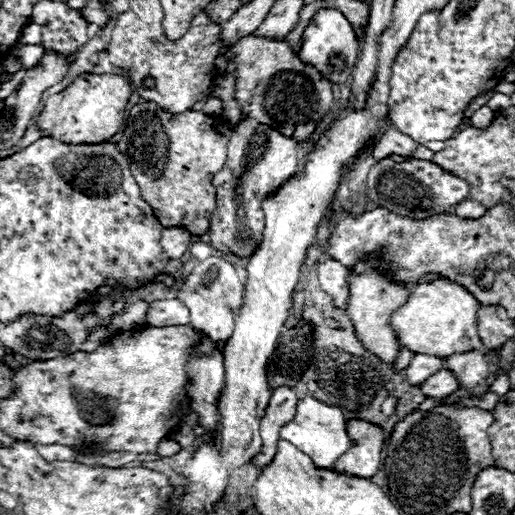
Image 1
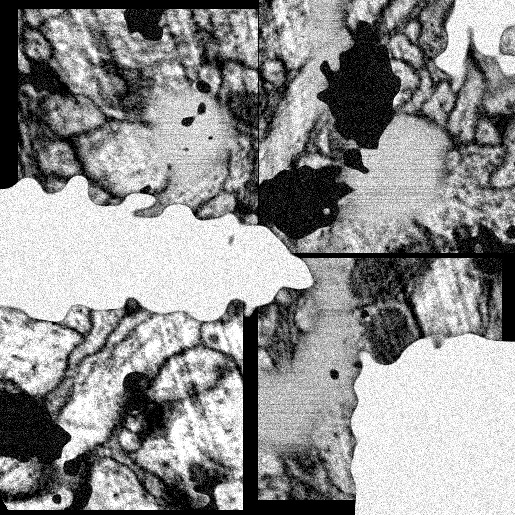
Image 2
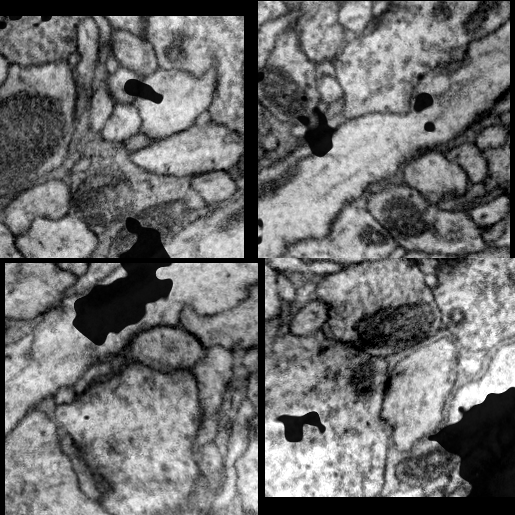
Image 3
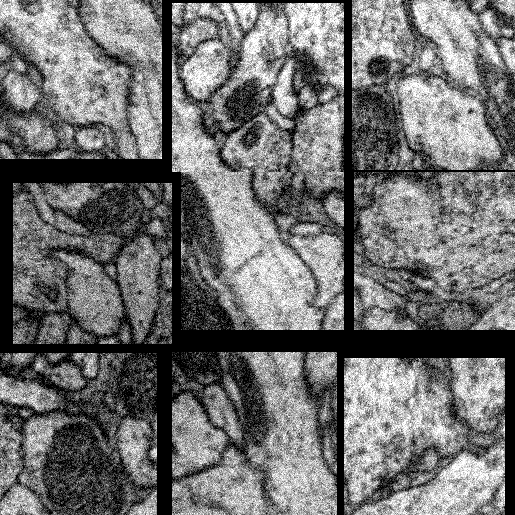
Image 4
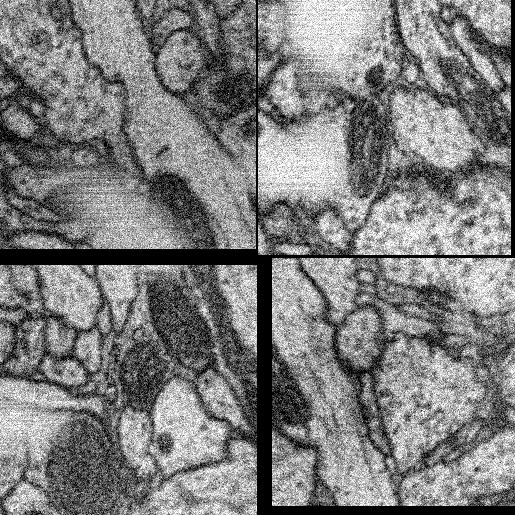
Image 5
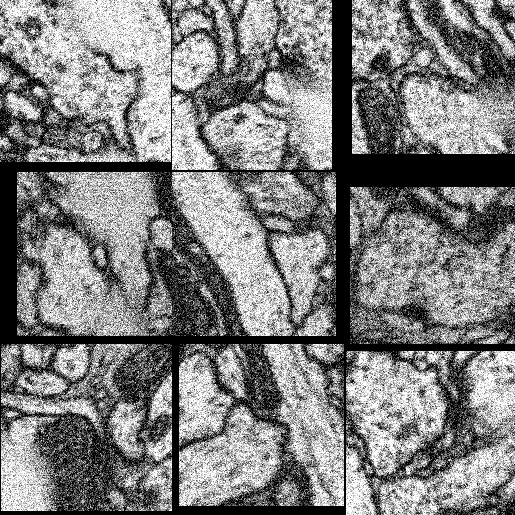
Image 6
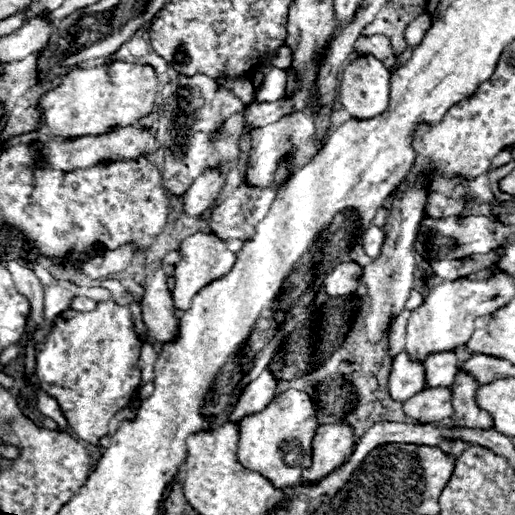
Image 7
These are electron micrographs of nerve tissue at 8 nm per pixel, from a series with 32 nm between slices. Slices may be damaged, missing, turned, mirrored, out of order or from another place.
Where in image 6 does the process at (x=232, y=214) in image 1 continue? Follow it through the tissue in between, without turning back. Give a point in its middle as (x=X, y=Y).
(x=238, y=127)

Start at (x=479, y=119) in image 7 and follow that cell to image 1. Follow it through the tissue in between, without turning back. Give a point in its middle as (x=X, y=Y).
(x=441, y=69)

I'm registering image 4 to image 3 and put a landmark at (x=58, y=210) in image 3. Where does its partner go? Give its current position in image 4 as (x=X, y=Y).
(x=145, y=433)

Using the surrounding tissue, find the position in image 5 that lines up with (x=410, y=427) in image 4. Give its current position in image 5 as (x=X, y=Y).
(x=454, y=407)

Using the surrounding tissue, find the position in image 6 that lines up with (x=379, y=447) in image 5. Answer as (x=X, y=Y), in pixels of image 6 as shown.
(x=354, y=448)

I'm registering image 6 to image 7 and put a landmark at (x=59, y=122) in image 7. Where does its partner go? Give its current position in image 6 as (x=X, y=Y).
(x=489, y=204)

